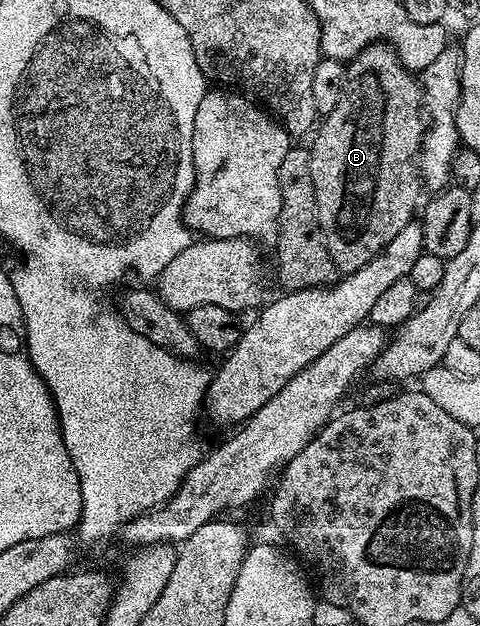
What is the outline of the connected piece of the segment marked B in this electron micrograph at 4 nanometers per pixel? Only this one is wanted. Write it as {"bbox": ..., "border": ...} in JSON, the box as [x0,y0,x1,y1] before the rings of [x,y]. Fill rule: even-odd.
{"bbox":[310,43,425,275],"border":[[[386,43],[370,45],[347,65],[345,95],[341,95],[341,103],[337,103],[333,112],[322,118],[314,134],[315,142],[310,142],[319,229],[340,274],[346,275],[365,267],[365,263],[380,253],[385,243],[394,239],[397,231],[401,231],[401,227],[405,227],[405,223],[409,223],[420,208],[421,178],[417,158],[425,132],[422,100],[420,78],[400,63],[394,49]]]}

